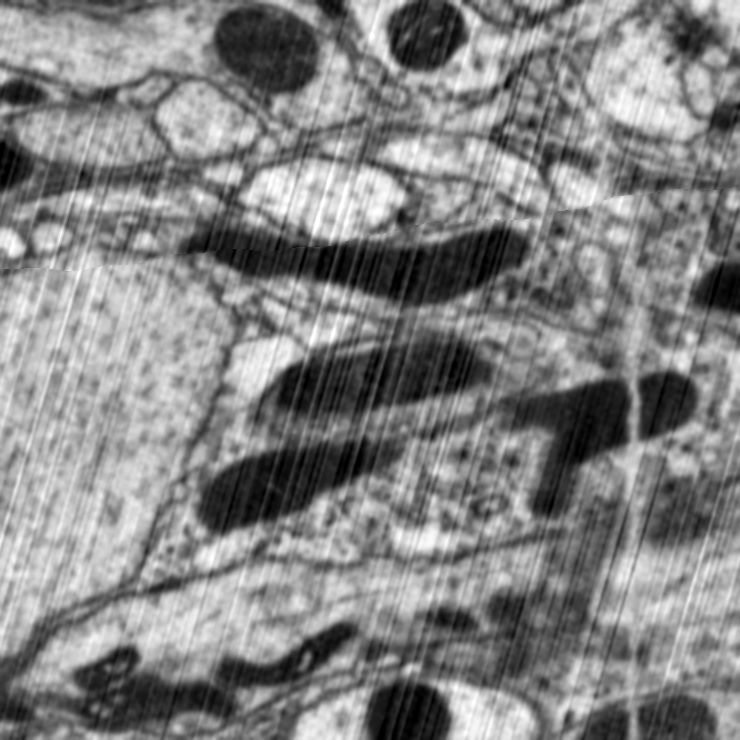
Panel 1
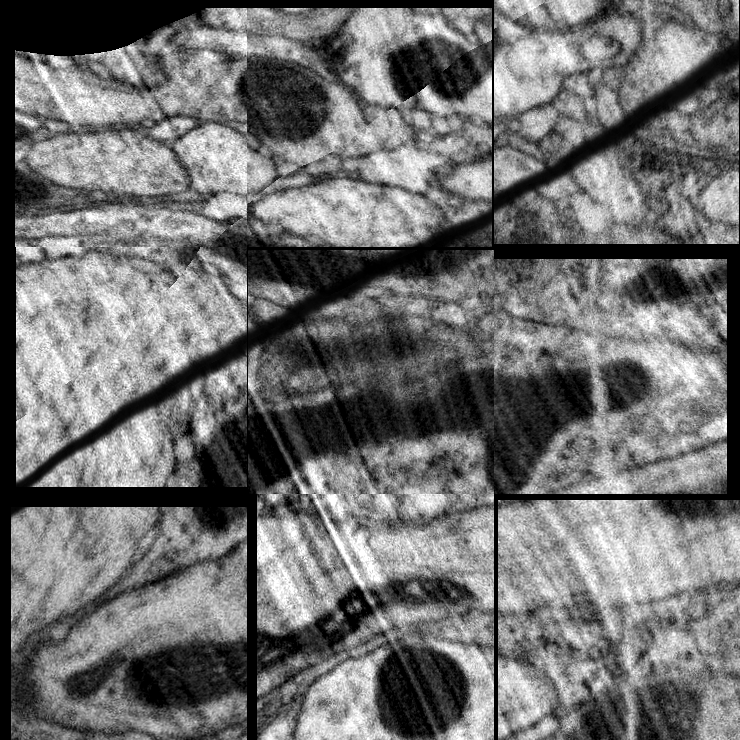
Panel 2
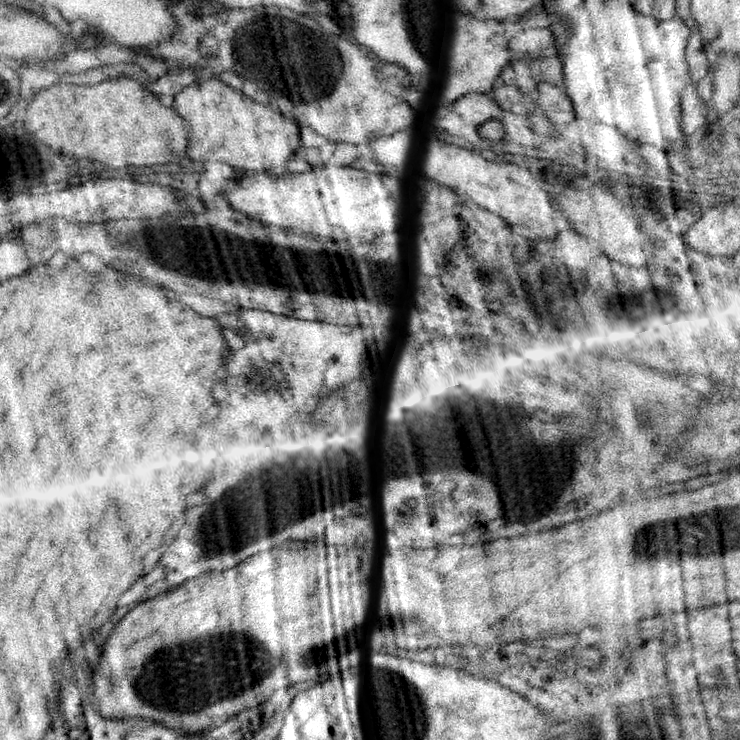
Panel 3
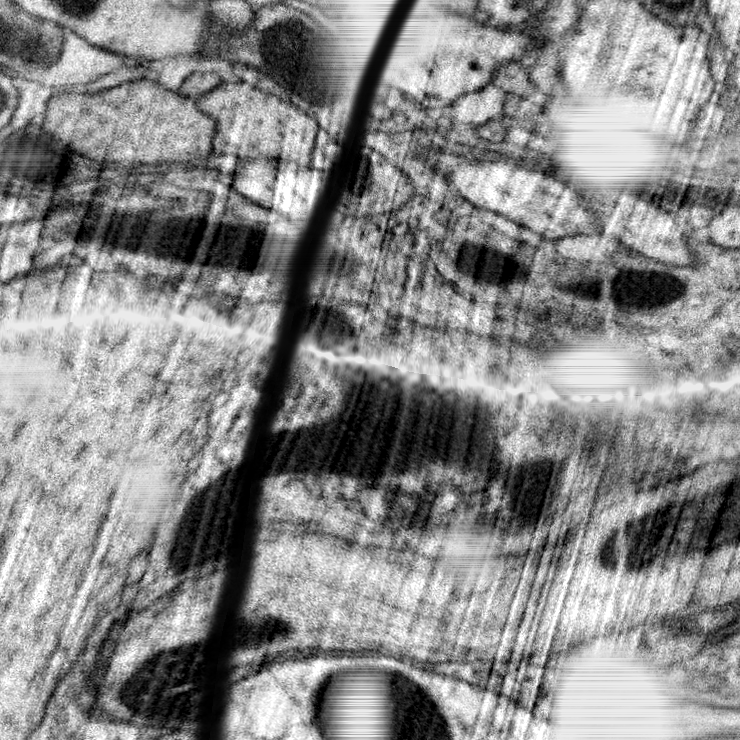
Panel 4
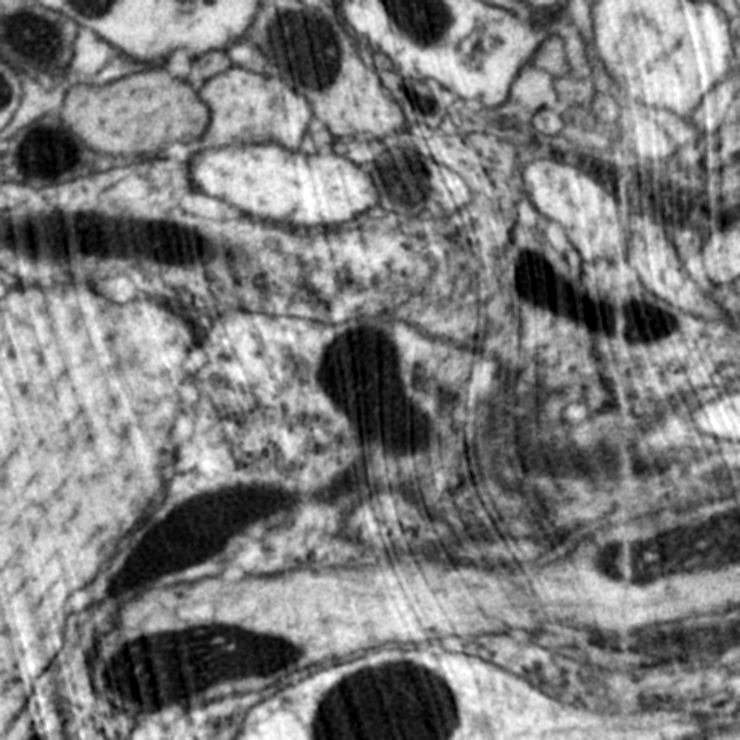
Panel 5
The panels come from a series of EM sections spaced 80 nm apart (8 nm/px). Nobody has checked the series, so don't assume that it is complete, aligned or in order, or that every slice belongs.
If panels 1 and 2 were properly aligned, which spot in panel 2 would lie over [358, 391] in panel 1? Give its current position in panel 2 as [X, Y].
[340, 355]

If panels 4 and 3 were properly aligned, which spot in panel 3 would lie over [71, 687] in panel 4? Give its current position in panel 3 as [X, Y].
[93, 680]

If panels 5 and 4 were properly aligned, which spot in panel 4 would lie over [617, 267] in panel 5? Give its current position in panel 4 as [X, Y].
[601, 243]

